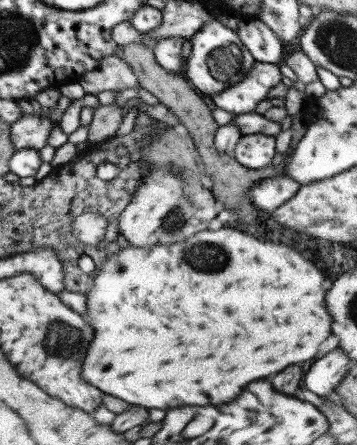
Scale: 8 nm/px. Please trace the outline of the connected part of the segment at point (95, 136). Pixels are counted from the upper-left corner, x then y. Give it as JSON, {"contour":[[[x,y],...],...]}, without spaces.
{"contour":[[[101,105],[93,110],[92,119],[87,127],[86,140],[89,144],[105,142],[116,134],[123,116],[123,106]]]}

